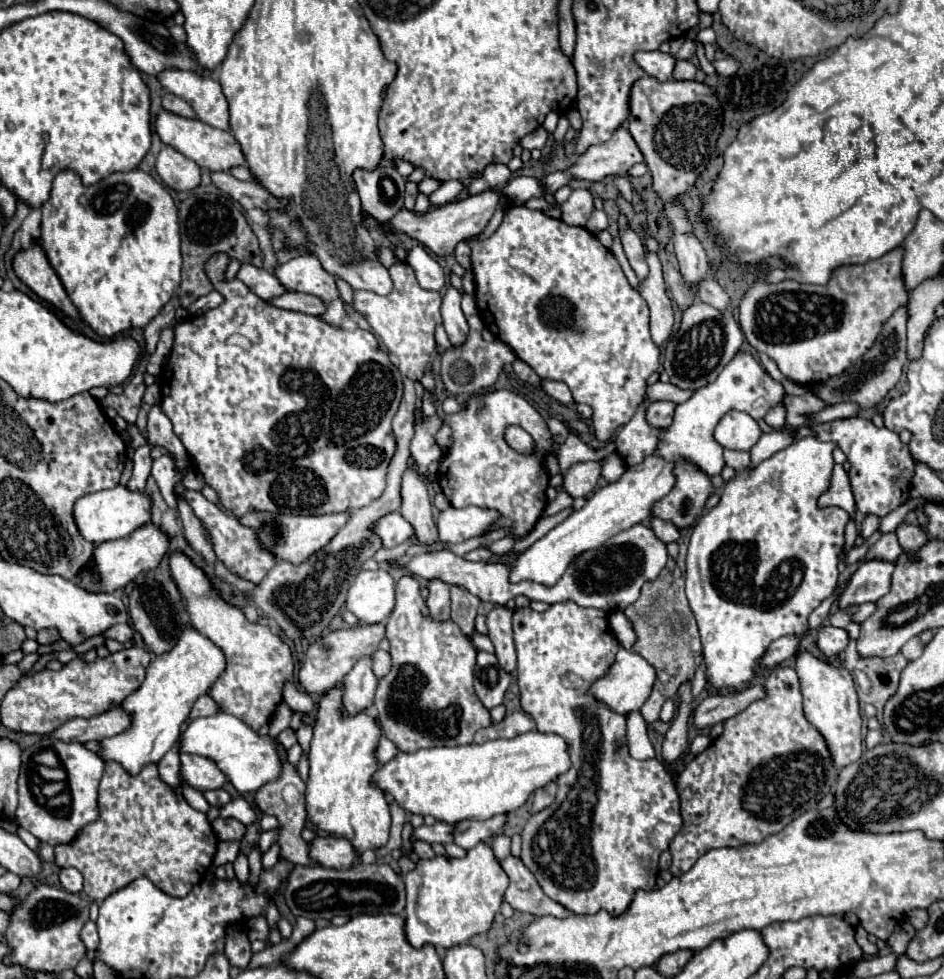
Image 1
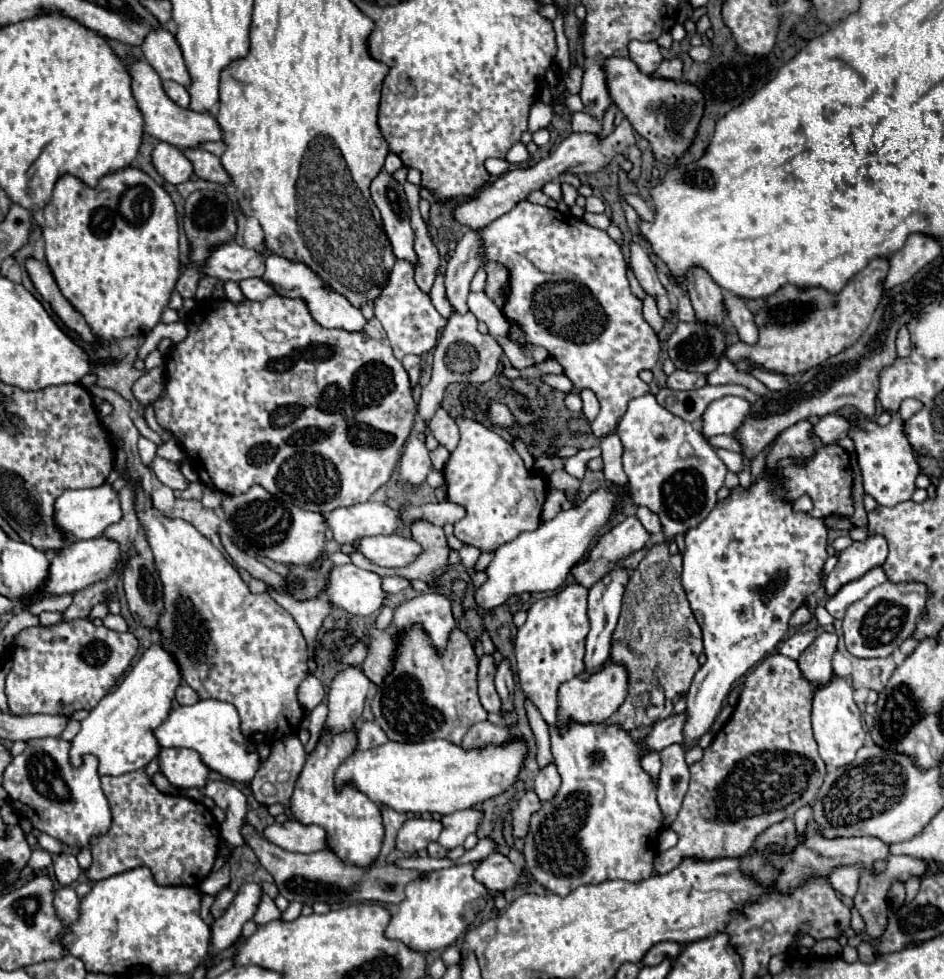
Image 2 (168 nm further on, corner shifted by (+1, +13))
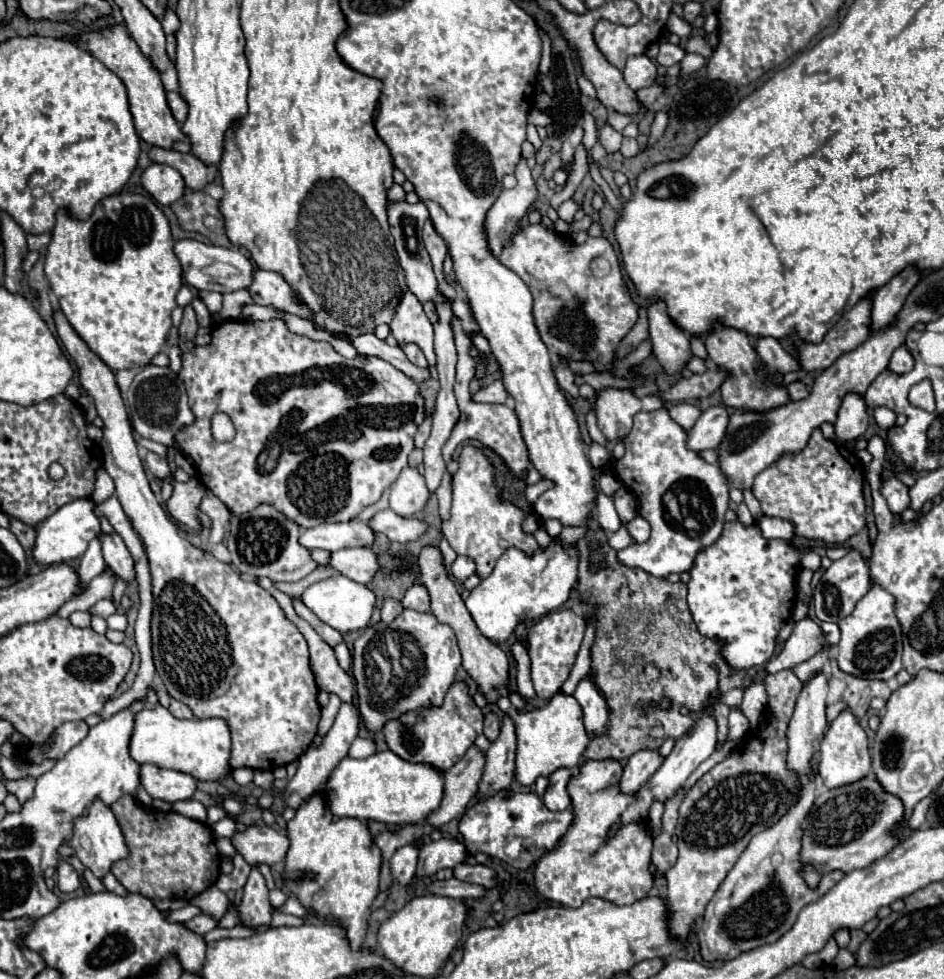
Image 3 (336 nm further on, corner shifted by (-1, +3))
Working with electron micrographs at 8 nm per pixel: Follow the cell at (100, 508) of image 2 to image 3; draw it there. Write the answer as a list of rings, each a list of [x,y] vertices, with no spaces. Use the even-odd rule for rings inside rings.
[[[76,499],[64,505],[62,509],[58,509],[36,529],[32,559],[38,565],[56,565],[56,563],[66,563],[70,559],[82,557],[88,547],[88,541],[96,539],[98,533],[100,533],[100,519],[94,515],[94,503],[90,499]]]

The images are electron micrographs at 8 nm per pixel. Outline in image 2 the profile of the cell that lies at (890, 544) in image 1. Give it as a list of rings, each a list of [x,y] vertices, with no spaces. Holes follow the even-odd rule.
[[[868,535],[864,541],[854,541],[838,555],[838,565],[824,579],[828,595],[834,595],[844,583],[862,577],[876,565],[882,565],[888,557],[888,543],[884,535]]]

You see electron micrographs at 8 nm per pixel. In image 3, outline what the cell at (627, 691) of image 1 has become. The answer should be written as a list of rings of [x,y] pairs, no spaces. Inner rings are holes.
[[[554,695],[544,707],[532,711],[518,711],[510,699],[502,697],[498,707],[510,715],[516,731],[516,781],[520,785],[534,785],[538,777],[550,777],[560,767],[576,767],[590,743],[582,723],[582,707],[574,697]]]

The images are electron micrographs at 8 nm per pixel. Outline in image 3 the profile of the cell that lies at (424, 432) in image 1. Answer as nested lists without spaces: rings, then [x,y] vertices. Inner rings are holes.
[[[406,467],[390,485],[390,509],[402,517],[410,517],[424,509],[430,491],[418,469]]]

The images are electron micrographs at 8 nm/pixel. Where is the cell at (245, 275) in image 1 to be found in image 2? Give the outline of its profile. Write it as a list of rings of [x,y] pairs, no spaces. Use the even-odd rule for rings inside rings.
[[[226,243],[212,251],[208,265],[202,269],[220,281],[244,281],[264,275],[264,257],[254,249],[246,249],[238,243]]]

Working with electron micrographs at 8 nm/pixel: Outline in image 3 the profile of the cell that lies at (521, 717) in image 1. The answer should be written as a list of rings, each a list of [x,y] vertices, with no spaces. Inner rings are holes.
[[[472,745],[466,751],[466,755],[450,771],[444,773],[442,803],[438,811],[434,811],[430,819],[426,819],[426,823],[432,827],[440,827],[450,819],[460,817],[478,789],[478,783],[482,779],[482,769],[484,769],[484,753],[480,753]]]

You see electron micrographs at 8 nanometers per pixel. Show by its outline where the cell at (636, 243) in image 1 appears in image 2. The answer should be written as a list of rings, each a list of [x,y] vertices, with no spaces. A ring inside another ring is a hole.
[[[636,241],[630,243],[630,267],[634,269],[634,275],[640,281],[640,285],[644,287],[644,291],[656,297],[662,317],[668,319],[670,317],[670,301],[668,301],[668,295],[666,295],[664,287],[660,285],[660,281],[656,277],[656,269],[654,269],[652,261],[648,259],[644,247],[640,243],[636,243]]]

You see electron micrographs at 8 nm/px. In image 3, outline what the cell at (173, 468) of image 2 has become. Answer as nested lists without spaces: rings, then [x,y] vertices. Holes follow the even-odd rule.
[[[146,453],[146,467],[148,467],[148,471],[154,475],[154,477],[158,477],[158,479],[168,479],[170,477],[170,469],[168,469],[168,461],[166,459],[162,459],[160,455],[156,455],[156,453]]]

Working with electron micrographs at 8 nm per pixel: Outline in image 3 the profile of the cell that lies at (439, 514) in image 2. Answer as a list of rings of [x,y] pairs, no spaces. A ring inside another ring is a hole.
[[[392,509],[378,511],[372,519],[368,519],[368,527],[376,535],[384,533],[390,541],[398,541],[398,543],[416,541],[426,531],[424,521],[414,519],[414,517],[400,517]]]

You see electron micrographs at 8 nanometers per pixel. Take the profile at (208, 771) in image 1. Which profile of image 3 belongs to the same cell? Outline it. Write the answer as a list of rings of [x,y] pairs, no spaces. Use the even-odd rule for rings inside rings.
[[[154,765],[140,767],[140,783],[152,799],[162,799],[168,803],[190,799],[196,791],[196,779],[192,775],[182,775],[180,771],[158,769]]]

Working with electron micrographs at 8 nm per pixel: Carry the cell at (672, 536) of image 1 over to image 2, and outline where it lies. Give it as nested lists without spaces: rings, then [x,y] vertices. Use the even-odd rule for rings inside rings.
[[[638,507],[636,517],[642,521],[642,525],[646,527],[648,533],[652,533],[652,535],[660,535],[660,533],[662,533],[662,529],[660,529],[660,519],[658,519],[656,513],[652,513],[648,507]]]

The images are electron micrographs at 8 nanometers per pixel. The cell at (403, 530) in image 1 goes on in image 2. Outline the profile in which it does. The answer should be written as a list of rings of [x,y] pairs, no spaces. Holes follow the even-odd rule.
[[[366,501],[346,509],[334,509],[326,517],[334,539],[344,545],[368,535],[392,535],[400,525],[400,513],[386,503]]]

